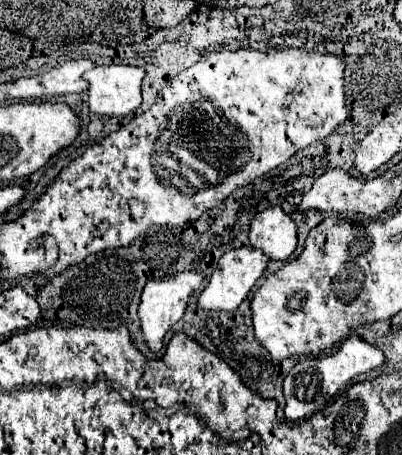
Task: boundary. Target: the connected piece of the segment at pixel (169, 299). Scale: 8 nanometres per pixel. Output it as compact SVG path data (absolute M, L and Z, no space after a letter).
M186 271L186 273L178 273L174 275L174 279L160 279L160 281L148 281L142 297L140 297L140 307L138 307L138 315L140 315L140 325L142 325L142 335L146 345L150 347L152 353L158 353L164 347L164 335L170 331L170 327L182 319L188 297L192 291L196 291L202 285L204 275L194 273L194 271Z

